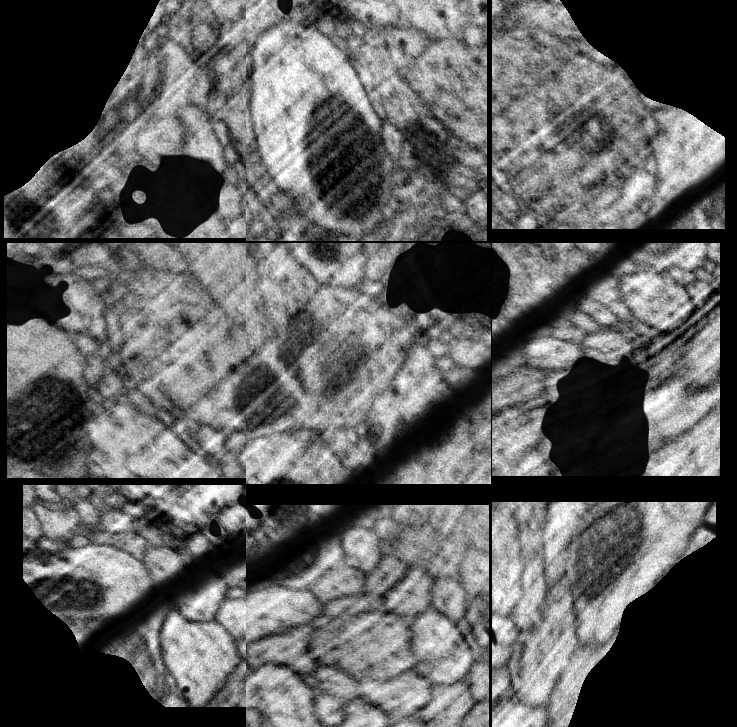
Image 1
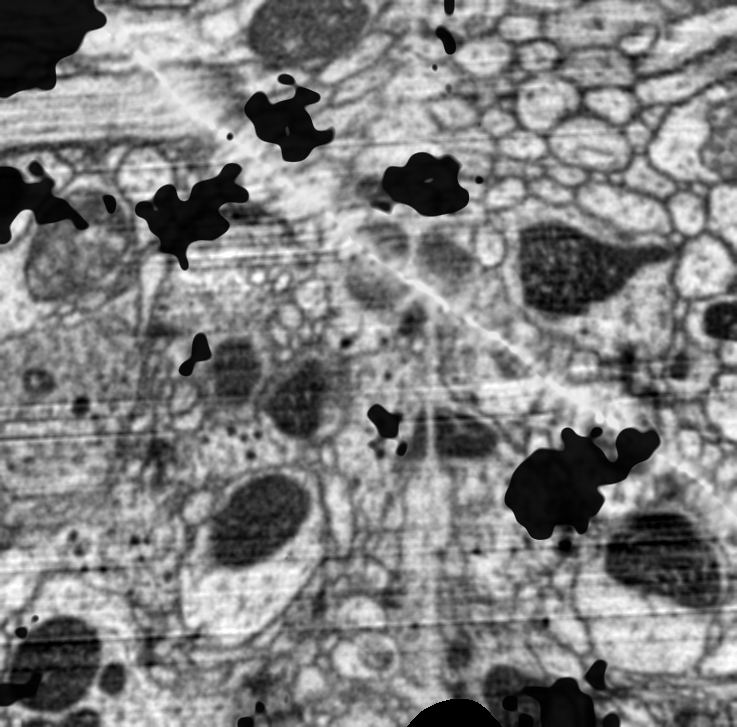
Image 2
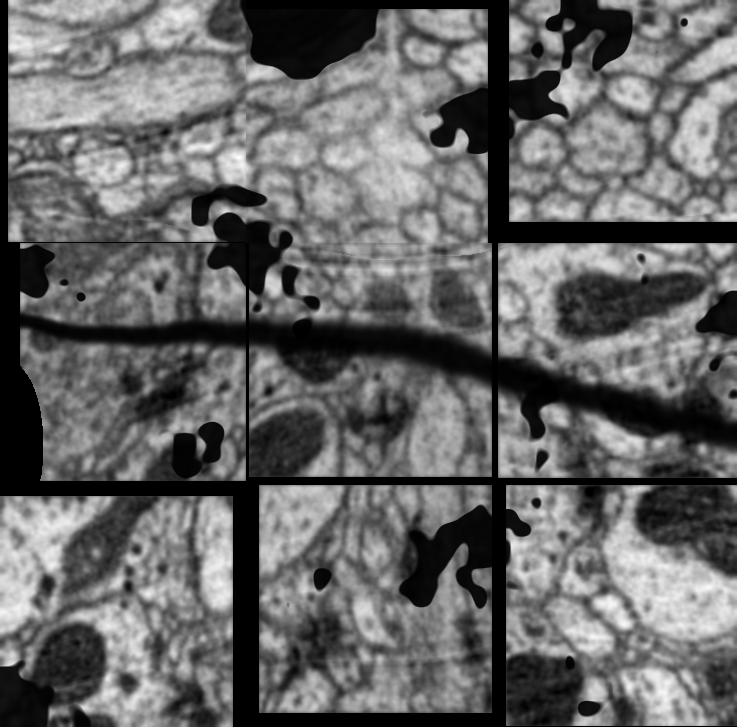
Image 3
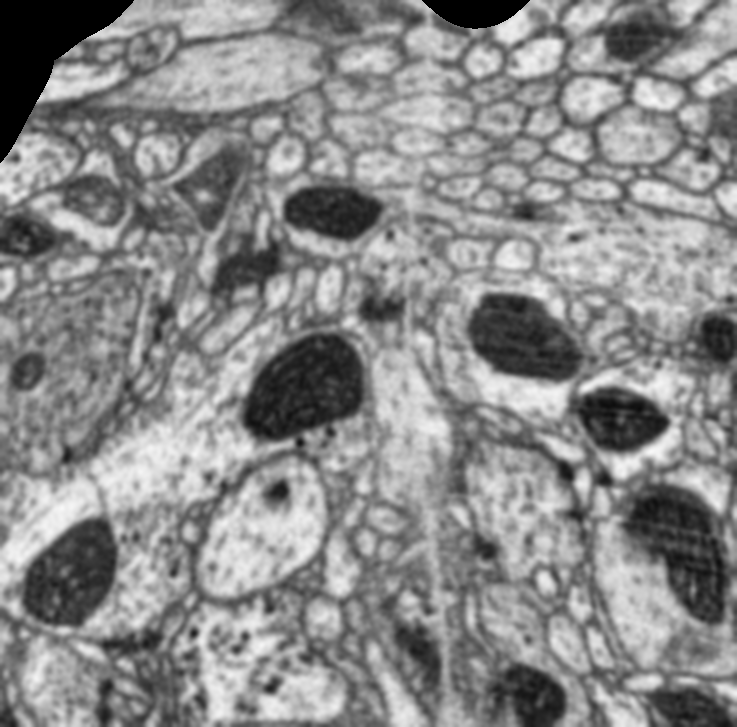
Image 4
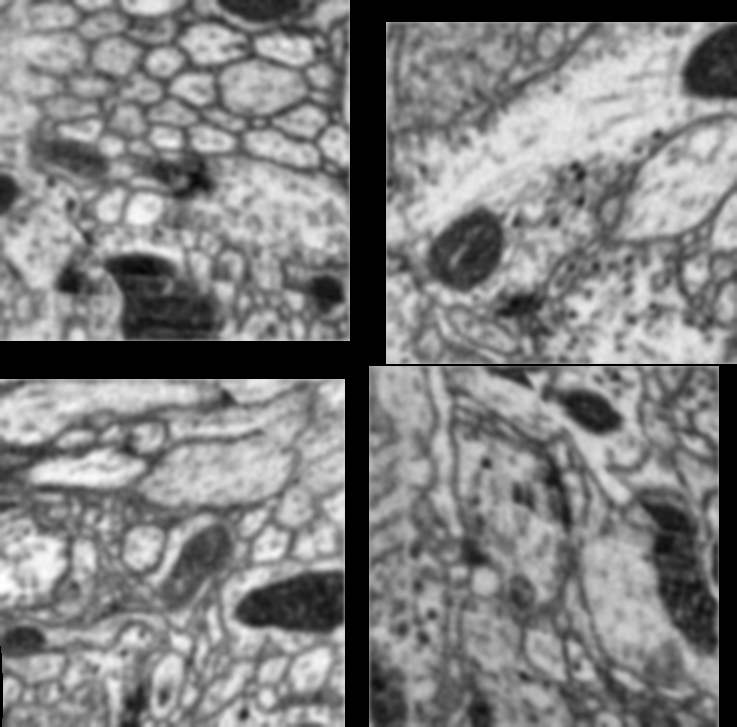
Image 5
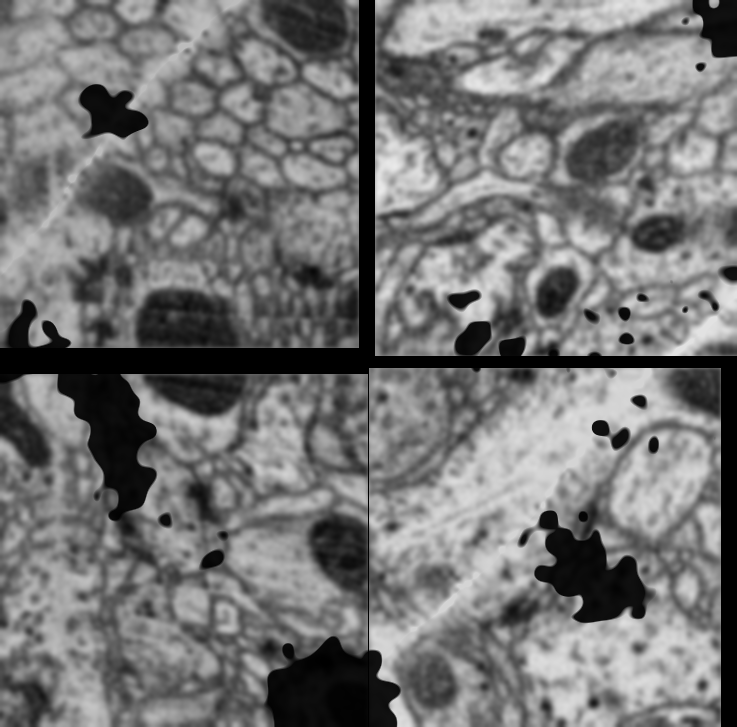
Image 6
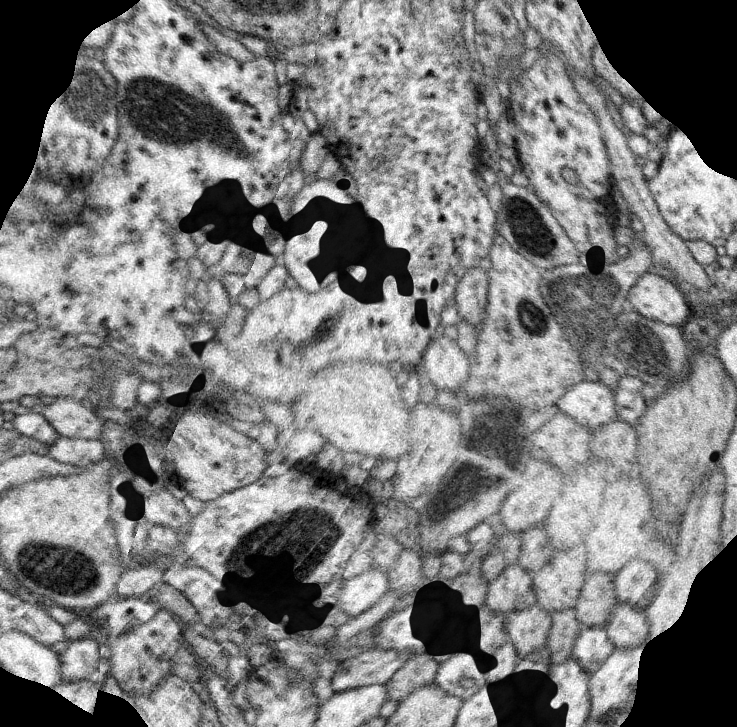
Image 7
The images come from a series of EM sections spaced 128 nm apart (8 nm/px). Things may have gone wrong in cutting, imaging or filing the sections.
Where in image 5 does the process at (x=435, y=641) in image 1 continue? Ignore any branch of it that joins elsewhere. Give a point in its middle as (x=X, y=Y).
(x=211, y=44)

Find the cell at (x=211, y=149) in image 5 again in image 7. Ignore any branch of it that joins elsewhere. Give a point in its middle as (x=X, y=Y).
(x=374, y=668)

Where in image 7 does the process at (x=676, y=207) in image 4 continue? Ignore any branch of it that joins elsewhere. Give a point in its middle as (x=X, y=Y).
(x=340, y=715)

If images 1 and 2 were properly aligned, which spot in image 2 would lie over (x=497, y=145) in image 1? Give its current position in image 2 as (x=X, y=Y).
(x=119, y=431)

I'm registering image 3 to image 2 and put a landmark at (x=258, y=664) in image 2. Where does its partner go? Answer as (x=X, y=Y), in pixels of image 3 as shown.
(x=292, y=615)

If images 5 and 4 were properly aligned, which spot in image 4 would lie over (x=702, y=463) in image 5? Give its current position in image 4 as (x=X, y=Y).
(x=735, y=458)

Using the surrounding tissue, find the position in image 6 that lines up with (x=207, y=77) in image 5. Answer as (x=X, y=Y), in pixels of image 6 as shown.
(x=244, y=96)

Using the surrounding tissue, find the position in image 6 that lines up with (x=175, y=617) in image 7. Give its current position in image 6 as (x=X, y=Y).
(x=333, y=419)

